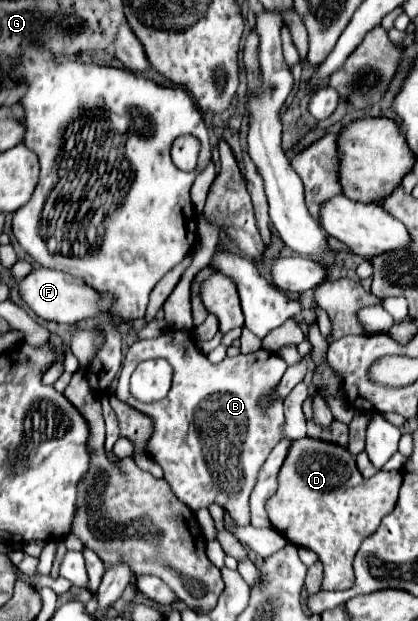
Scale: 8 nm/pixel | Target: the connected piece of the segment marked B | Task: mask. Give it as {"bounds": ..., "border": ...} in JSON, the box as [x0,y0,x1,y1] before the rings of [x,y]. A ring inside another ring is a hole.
{"bounds":[115,330,284,526],"border":[[[168,330],[154,340],[136,340],[128,348],[115,393],[128,406],[152,416],[154,434],[148,442],[148,456],[162,466],[164,480],[176,498],[194,512],[216,502],[228,510],[236,524],[248,526],[250,488],[262,460],[280,442],[278,428],[284,416],[280,400],[274,400],[268,408],[262,408],[260,402],[274,392],[280,378],[282,358],[274,352],[258,350],[210,364],[190,338],[190,332]],[[150,358],[168,360],[174,368],[174,378],[164,400],[142,404],[130,393],[130,377],[140,362]]]}

